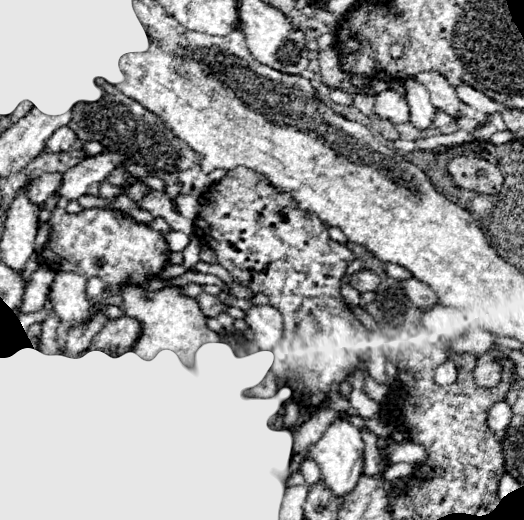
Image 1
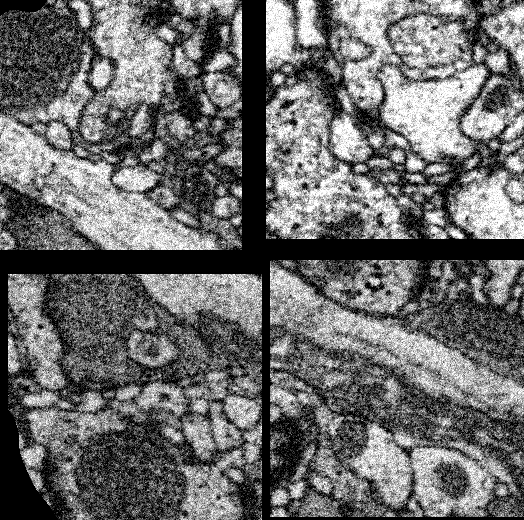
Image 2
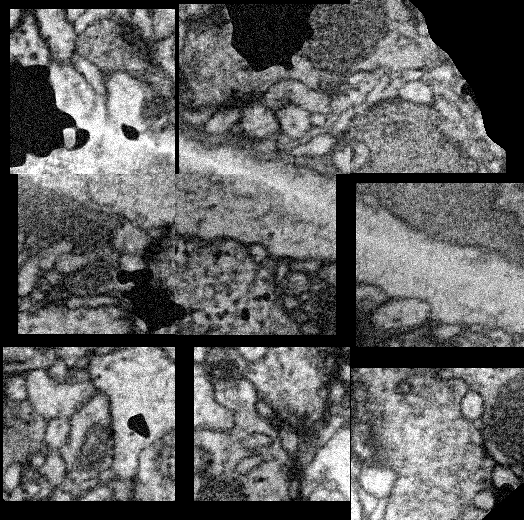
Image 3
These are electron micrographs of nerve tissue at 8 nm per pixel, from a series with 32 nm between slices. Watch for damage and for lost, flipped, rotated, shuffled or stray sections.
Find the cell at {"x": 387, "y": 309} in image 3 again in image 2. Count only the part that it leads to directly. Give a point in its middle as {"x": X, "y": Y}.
{"x": 139, "y": 178}

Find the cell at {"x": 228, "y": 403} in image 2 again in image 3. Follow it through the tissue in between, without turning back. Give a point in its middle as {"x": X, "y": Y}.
{"x": 257, "y": 121}

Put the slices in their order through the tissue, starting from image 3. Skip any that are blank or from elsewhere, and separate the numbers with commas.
3, 1, 2

